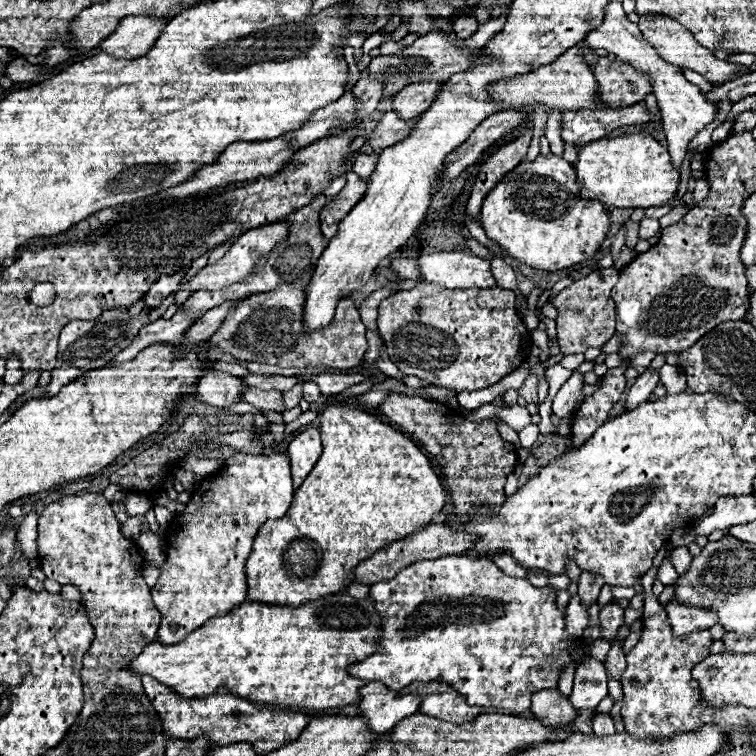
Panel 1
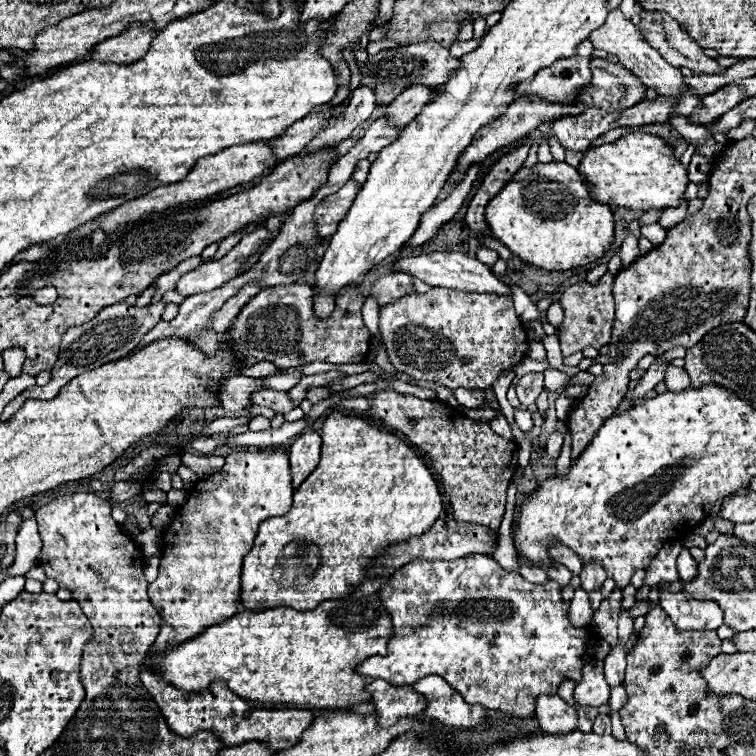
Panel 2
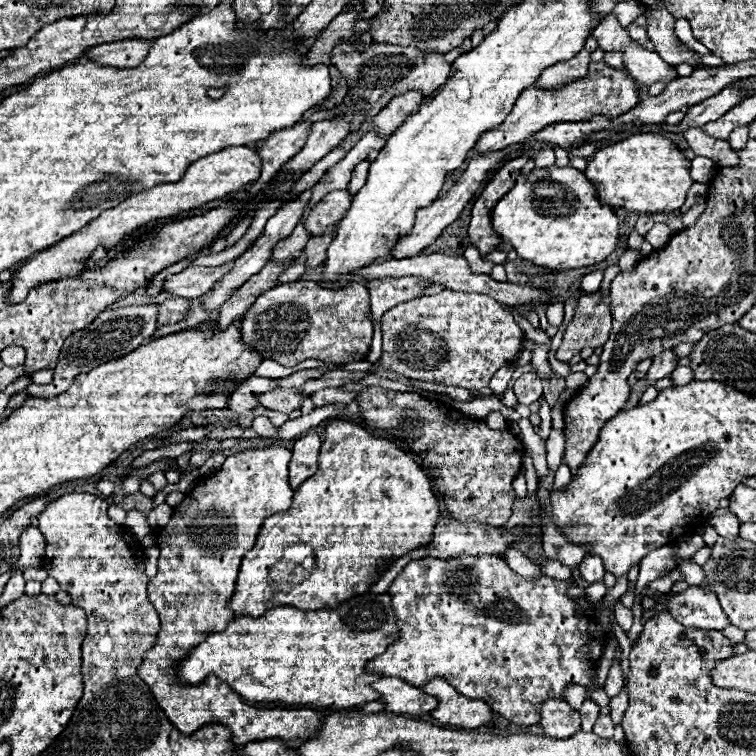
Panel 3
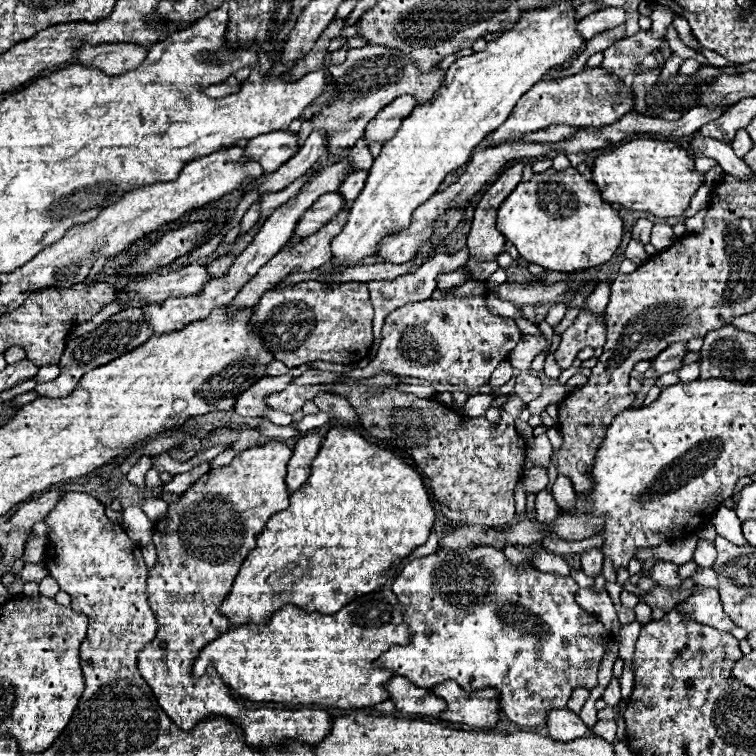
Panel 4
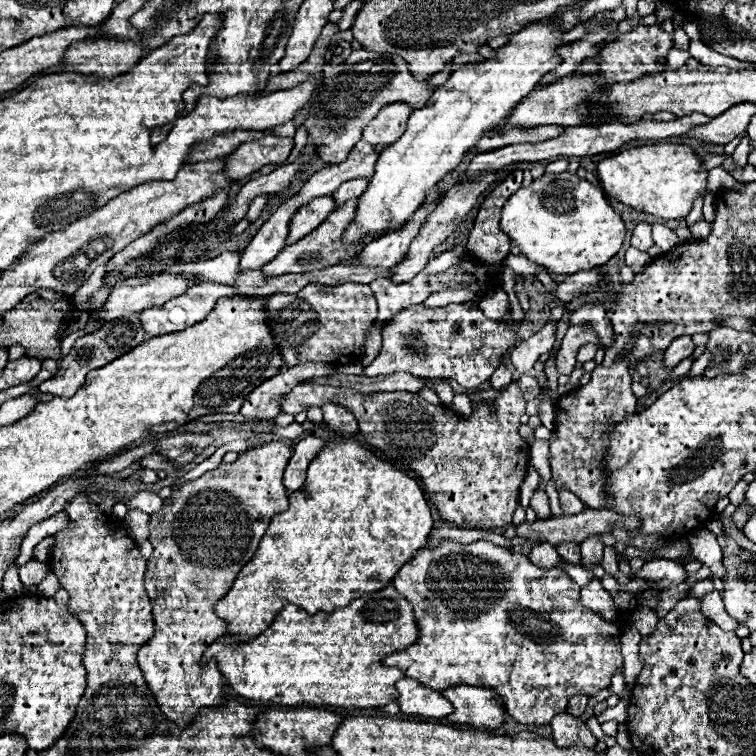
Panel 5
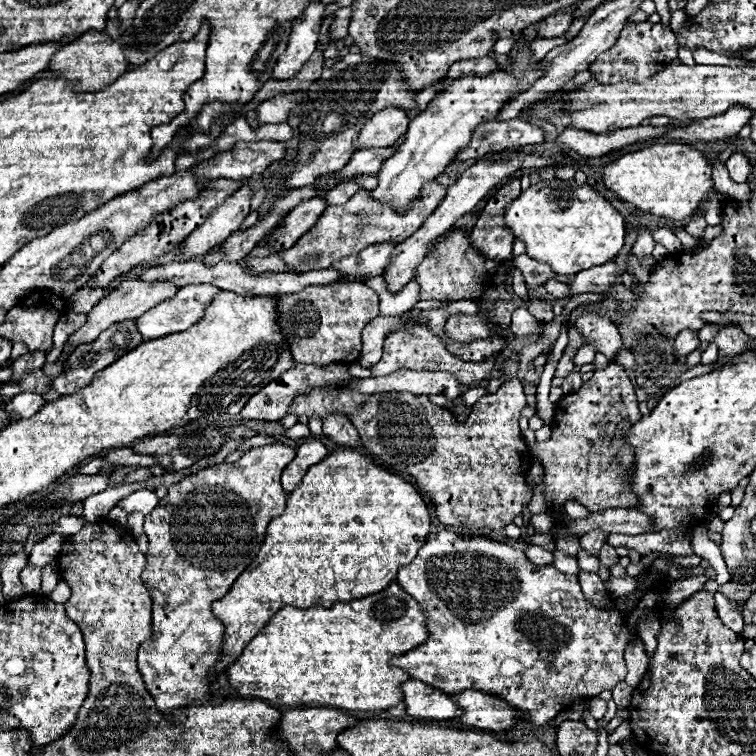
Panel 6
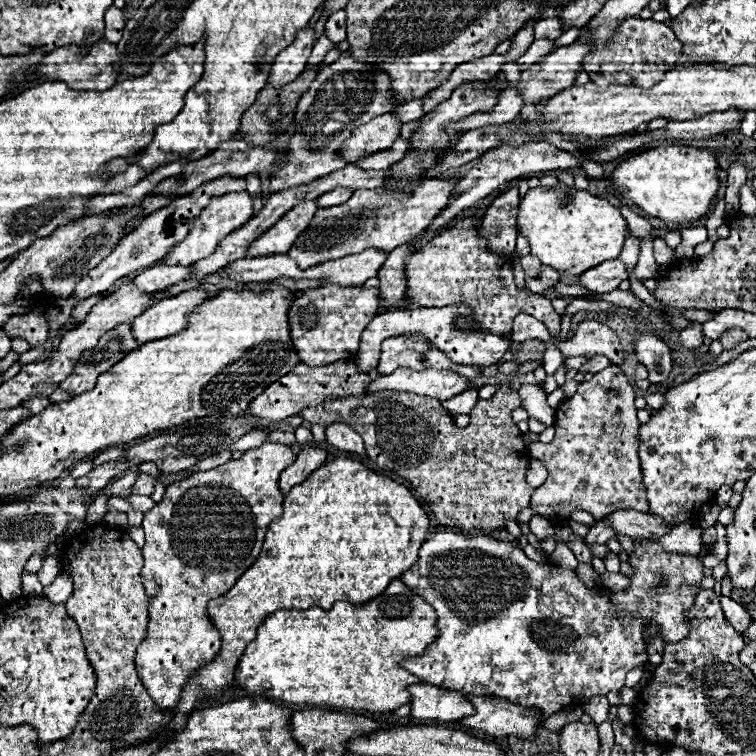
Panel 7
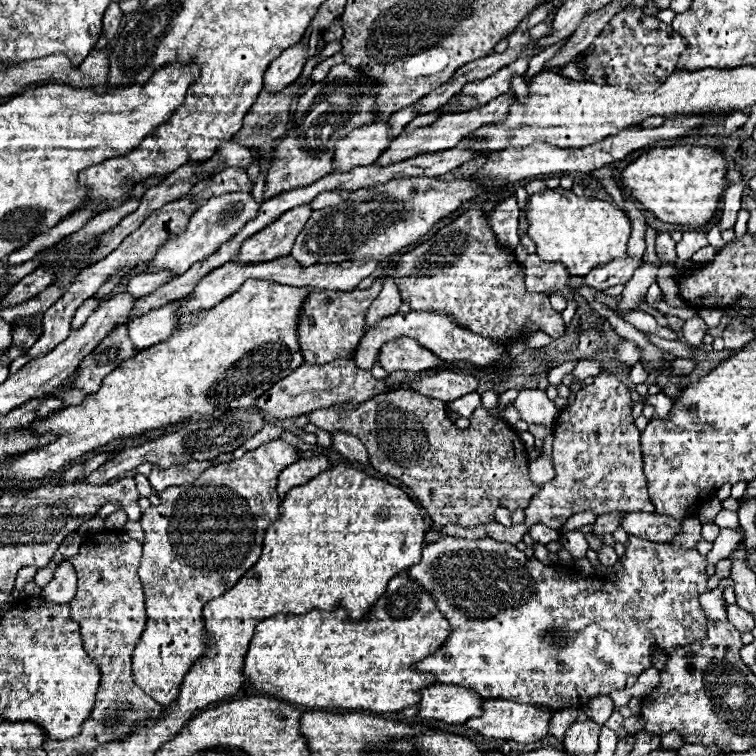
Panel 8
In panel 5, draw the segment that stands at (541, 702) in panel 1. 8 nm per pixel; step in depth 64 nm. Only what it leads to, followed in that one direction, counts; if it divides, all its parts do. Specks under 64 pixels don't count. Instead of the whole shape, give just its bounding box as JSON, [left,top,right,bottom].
[550,714,596,748]

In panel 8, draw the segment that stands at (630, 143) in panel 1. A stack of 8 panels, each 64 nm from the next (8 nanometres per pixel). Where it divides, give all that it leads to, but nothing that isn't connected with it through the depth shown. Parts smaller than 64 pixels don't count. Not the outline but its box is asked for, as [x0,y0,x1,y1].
[622,148,726,230]

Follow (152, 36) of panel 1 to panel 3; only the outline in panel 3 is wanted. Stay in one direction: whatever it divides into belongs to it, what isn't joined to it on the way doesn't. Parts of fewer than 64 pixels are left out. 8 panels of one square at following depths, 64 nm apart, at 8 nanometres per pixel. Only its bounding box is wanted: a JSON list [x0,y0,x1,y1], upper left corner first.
[84,40,150,68]

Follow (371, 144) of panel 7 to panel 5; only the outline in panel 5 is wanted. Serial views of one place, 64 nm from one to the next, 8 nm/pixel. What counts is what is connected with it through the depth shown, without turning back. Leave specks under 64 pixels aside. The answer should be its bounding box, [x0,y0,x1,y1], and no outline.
[362,104,412,146]

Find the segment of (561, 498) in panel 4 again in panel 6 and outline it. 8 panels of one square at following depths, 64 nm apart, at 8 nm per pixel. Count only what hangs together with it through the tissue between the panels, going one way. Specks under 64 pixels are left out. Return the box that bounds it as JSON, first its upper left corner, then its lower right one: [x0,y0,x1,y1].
[564,500,590,520]

